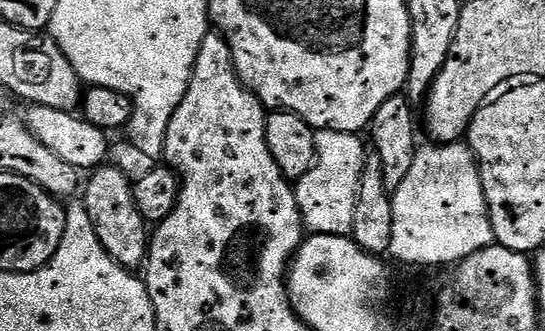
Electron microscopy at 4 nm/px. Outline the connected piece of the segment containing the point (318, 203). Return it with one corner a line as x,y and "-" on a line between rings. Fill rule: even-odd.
328,129
316,132
313,167
293,185
303,224
312,234
324,233
334,237
346,237
350,234
365,164
362,140
364,141
364,138
357,133
342,133

